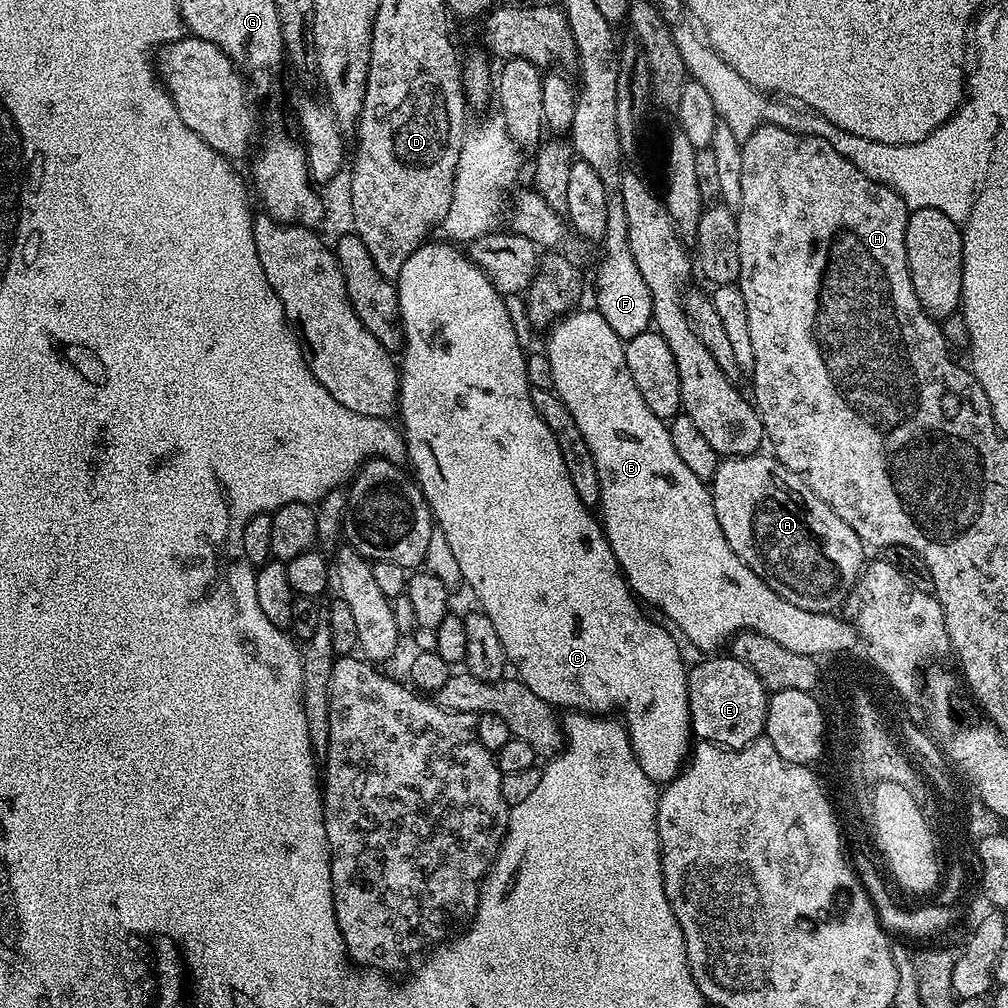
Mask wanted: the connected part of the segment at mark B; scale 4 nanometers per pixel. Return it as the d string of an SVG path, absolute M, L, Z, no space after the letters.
M597 310L580 311L569 311L563 318L555 321L554 327L547 333L549 336L546 351L550 358L550 367L554 373L554 391L566 406L566 410L570 410L570 414L574 414L574 422L578 422L578 430L582 430L582 438L586 438L586 446L590 446L590 454L594 454L594 466L598 466L598 482L600 483L598 516L602 521L606 538L610 542L610 550L614 554L614 558L620 563L621 573L627 580L629 588L645 605L653 604L665 616L665 618L663 617L665 621L673 620L680 627L681 633L679 632L679 635L681 637L684 635L694 647L701 648L704 654L723 649L720 647L723 644L725 647L737 632L766 634L766 638L778 642L778 646L786 646L786 650L794 650L794 654L806 654L813 658L832 656L835 652L850 651L856 644L856 628L854 625L847 624L846 621L838 618L839 615L802 610L802 606L794 606L794 602L786 602L786 598L774 594L774 590L770 590L770 586L766 586L766 582L762 582L762 578L758 578L758 574L754 574L754 570L750 570L750 566L746 566L746 562L742 562L742 558L738 558L734 554L730 542L726 542L726 534L722 534L718 514L714 514L714 502L709 485L705 481L699 480L682 463L682 458L678 458L678 454L674 450L674 442L670 442L668 424L659 420L654 414L654 410L650 410L650 406L646 406L642 394L638 394L638 386L634 386L634 378L630 378L630 366L626 366L625 341L610 328L609 323L602 318L602 314Z

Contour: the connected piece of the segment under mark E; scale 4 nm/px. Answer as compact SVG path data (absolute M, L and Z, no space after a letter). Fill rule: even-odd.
M716 654L704 658L701 664L693 663L688 669L693 737L706 744L716 744L719 748L744 748L754 743L764 736L769 695L758 674L754 674L750 666L742 666L742 662L730 654Z

